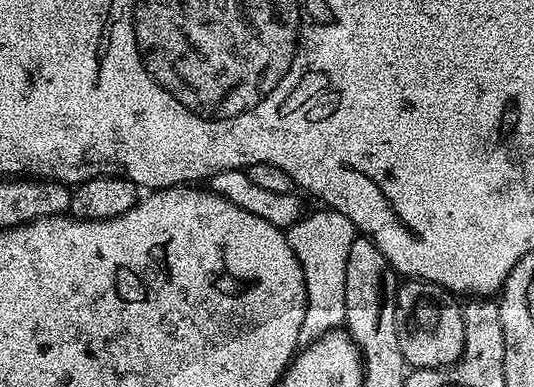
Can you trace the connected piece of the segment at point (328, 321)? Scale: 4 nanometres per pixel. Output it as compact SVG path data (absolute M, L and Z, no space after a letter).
M318 209L304 214L285 231L289 245L303 270L307 308L305 321L301 321L300 344L320 339L325 333L338 331L347 322L345 309L345 261L349 261L349 245L357 238L353 221L330 209Z

